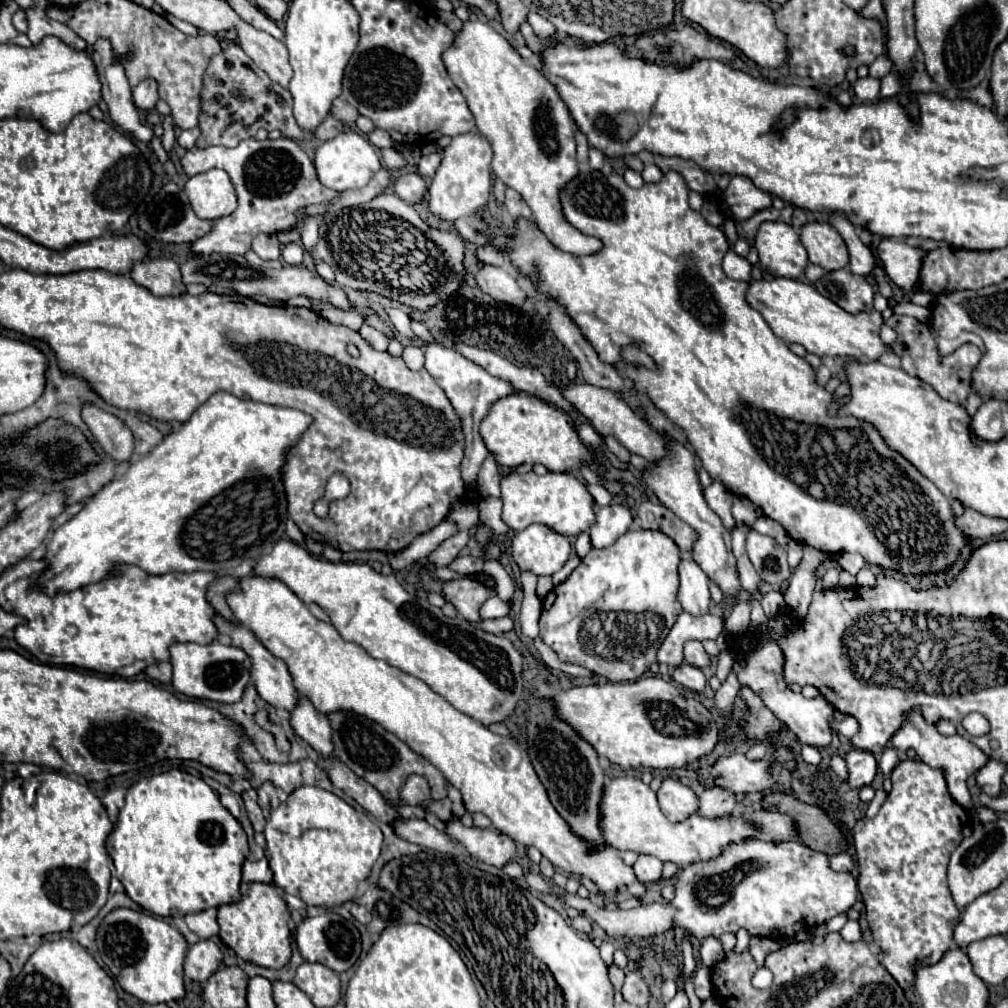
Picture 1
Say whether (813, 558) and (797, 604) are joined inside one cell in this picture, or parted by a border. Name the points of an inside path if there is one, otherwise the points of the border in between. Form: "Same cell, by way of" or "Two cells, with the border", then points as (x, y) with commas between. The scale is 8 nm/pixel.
Same cell, by way of (796, 592)

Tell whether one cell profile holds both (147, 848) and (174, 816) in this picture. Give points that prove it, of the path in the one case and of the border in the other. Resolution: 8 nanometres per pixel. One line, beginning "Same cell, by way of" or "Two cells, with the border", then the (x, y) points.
Same cell, by way of (165, 806)

